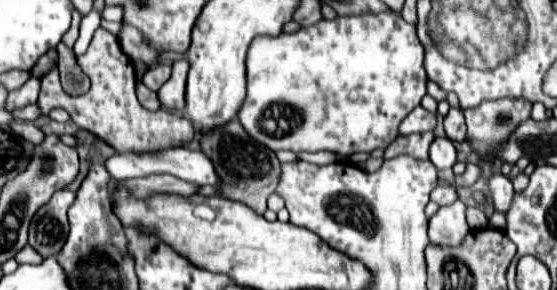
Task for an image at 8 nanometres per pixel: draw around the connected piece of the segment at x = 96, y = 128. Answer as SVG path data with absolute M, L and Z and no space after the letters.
M104 28L94 32L94 38L84 56L78 58L78 64L84 72L90 72L90 90L82 96L68 96L58 78L58 70L50 70L42 78L42 90L38 98L38 106L42 116L48 116L52 108L64 108L70 118L82 128L106 140L116 152L150 152L162 148L182 146L194 138L194 130L186 118L180 118L164 108L150 112L136 98L136 70L132 60L122 52L118 38Z

